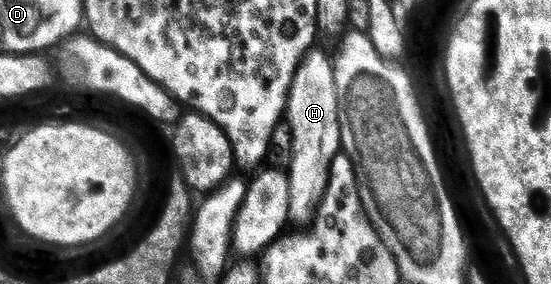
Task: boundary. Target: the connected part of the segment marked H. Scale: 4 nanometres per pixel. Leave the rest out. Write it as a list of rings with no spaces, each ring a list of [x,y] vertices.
[[[313,50],[304,57],[288,95],[286,123],[292,131],[292,162],[286,171],[290,182],[289,221],[293,225],[311,225],[324,202],[332,177],[332,164],[341,155],[340,115],[335,70],[330,56]]]

